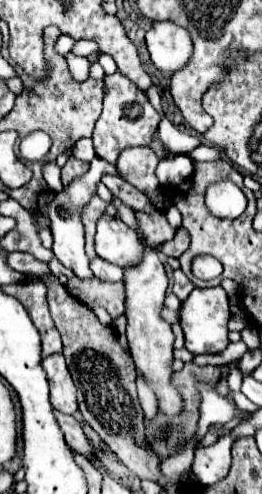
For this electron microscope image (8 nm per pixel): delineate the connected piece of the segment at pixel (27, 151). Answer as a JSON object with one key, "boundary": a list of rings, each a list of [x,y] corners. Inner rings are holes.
{"boundary":[[[32,131],[20,141],[20,157],[24,161],[44,161],[52,147],[52,139],[44,131]]]}

